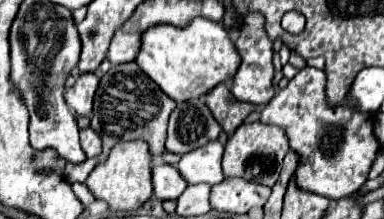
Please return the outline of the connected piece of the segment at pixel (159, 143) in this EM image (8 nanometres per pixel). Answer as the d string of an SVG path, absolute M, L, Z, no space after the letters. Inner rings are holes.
M126 62L112 66L106 74L100 76L98 92L94 96L94 112L92 112L92 128L102 138L102 154L98 158L88 158L82 164L67 163L64 178L71 185L72 182L84 182L88 174L94 170L96 164L104 162L120 140L146 140L150 146L152 156L160 156L166 148L166 124L170 112L176 108L176 102L166 96L158 84L154 84L136 62Z

